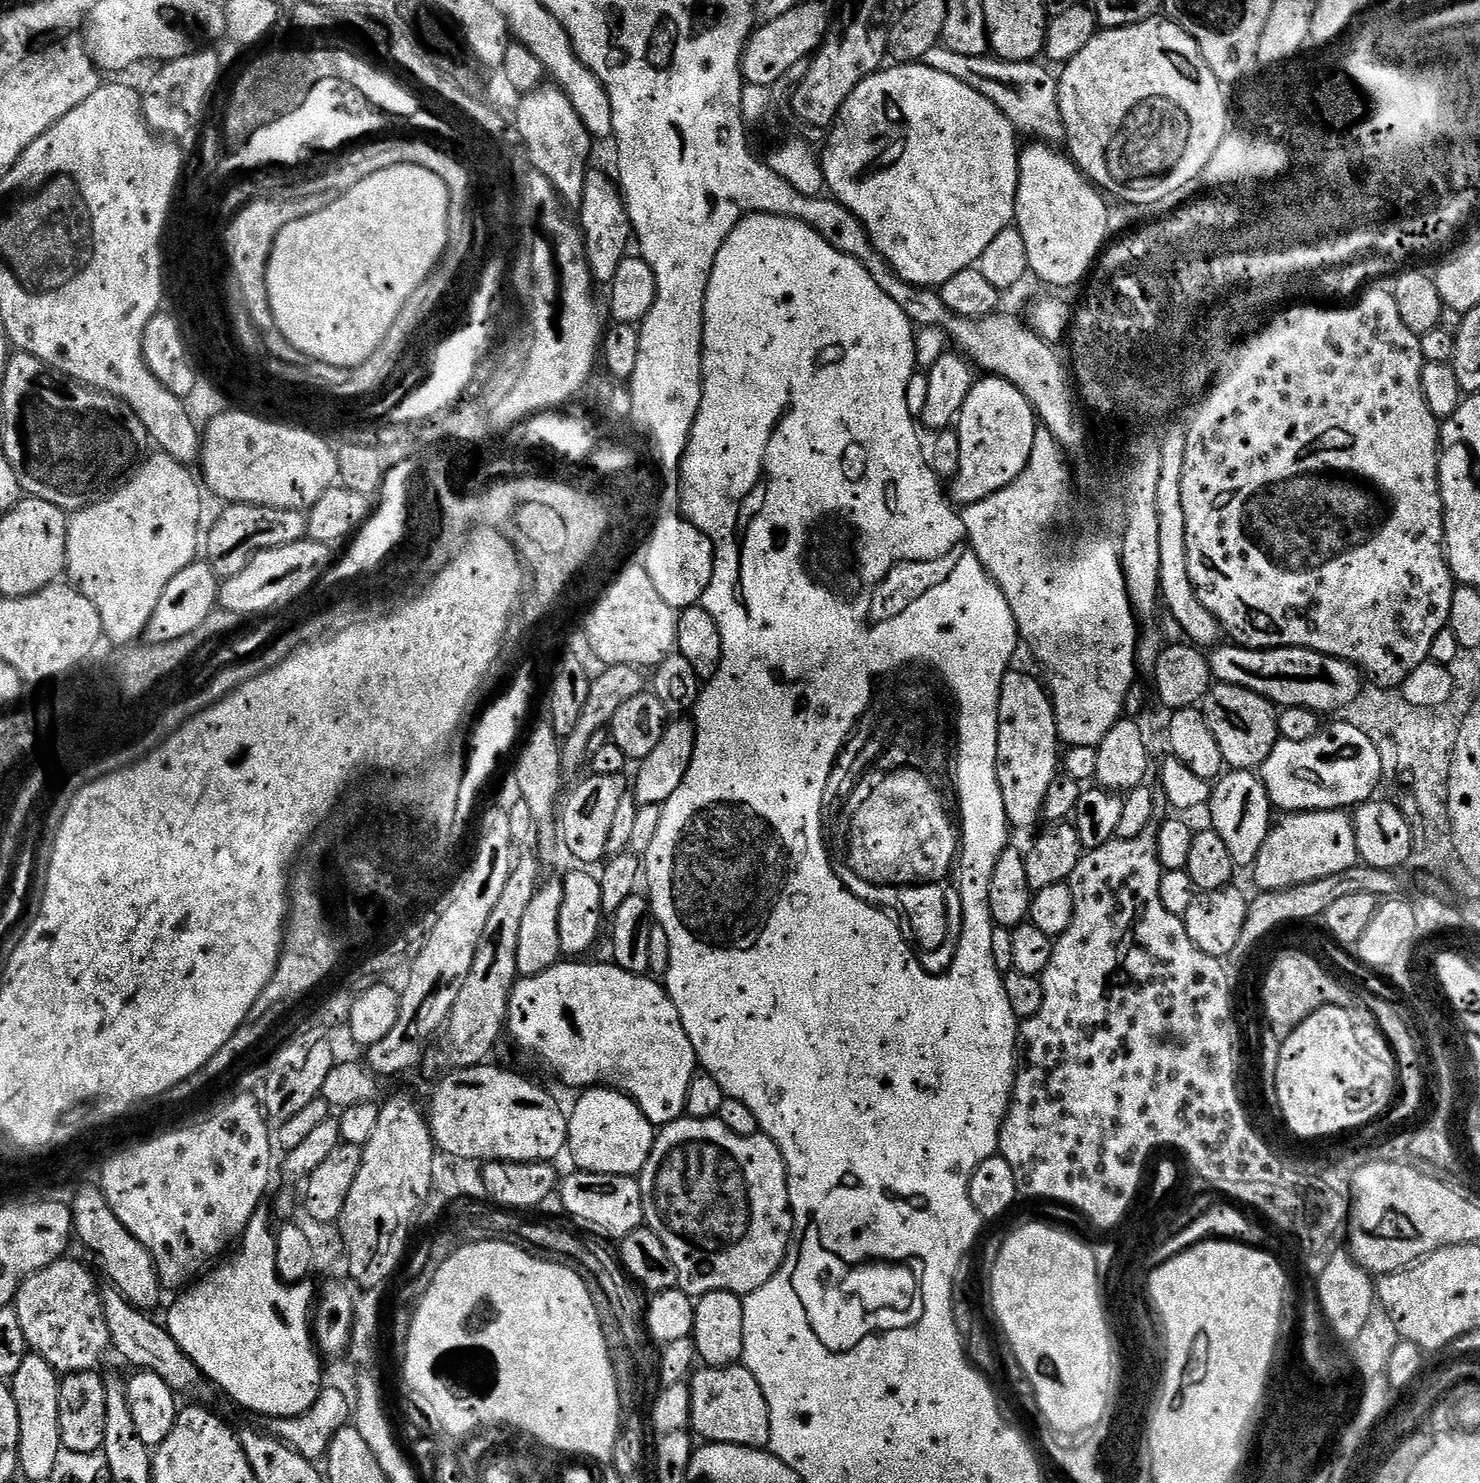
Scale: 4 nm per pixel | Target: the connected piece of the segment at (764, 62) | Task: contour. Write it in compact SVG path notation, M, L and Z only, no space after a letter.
M803 2L796 8L793 8L786 14L782 14L777 20L769 19L766 24L760 28L757 27L752 35L748 37L748 44L744 47L744 58L742 61L742 71L745 81L749 84L757 84L763 88L772 88L776 83L791 70L795 64L803 65L815 53L816 49L824 42L824 37L830 31L830 16L820 4L809 4Z

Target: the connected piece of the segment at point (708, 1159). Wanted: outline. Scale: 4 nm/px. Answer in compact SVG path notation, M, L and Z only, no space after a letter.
M681 1118L672 1124L663 1125L657 1131L656 1140L652 1144L650 1154L644 1163L644 1169L638 1174L642 1190L642 1206L644 1207L644 1224L658 1238L662 1238L662 1246L666 1246L666 1254L670 1254L670 1262L674 1262L676 1282L681 1292L693 1298L699 1298L711 1292L732 1292L735 1296L745 1297L758 1290L758 1286L766 1286L770 1278L784 1265L788 1250L792 1247L792 1207L790 1206L790 1190L788 1189L788 1167L778 1150L776 1141L769 1136L739 1136L734 1130L726 1130L726 1126L718 1118L710 1120L694 1120Z

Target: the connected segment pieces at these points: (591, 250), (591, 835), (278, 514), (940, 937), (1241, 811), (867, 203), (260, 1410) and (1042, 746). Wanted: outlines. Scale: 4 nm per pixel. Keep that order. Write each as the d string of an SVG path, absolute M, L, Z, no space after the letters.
M588 171L586 182L582 186L578 227L584 238L584 253L593 281L600 286L611 285L614 274L618 274L618 266L624 261L624 257L629 255L628 243L631 245L634 240L632 223L628 210L624 207L624 197L613 177L611 180L604 172Z
M588 774L586 778L573 790L562 804L562 811L558 816L559 835L562 837L563 847L577 860L577 865L599 865L608 856L607 843L610 839L610 829L616 817L617 807L620 805L622 794L630 790L630 780L624 774Z
M228 504L225 512L212 524L212 529L206 532L206 548L208 544L208 557L206 563L217 577L227 578L238 574L248 565L259 552L265 552L271 548L281 548L287 544L293 544L305 539L308 534L308 518L303 512L294 510L278 510L266 506L254 506L253 504Z
M948 882L916 883L907 887L887 887L882 896L883 911L891 914L900 933L904 936L909 949L927 972L939 974L946 972L956 957L956 947L960 941L960 927L962 926L962 902L960 901L960 889L948 885Z
M1232 770L1221 775L1215 781L1212 796L1206 805L1207 812L1212 819L1211 831L1216 832L1222 842L1226 842L1237 869L1251 869L1252 863L1258 858L1258 850L1262 850L1262 842L1266 842L1274 827L1274 809L1259 775L1252 770Z
M917 62L915 64L896 64L892 68L885 67L873 76L867 76L857 86L854 94L846 98L836 123L832 125L827 133L828 145L822 148L822 175L827 191L842 206L846 206L862 222L867 230L870 242L878 250L882 257L893 270L903 278L907 284L913 284L916 288L927 288L929 290L939 289L941 284L946 283L958 270L966 270L979 265L982 258L982 250L1002 234L1016 218L1016 195L1018 194L1018 166L1020 165L1021 145L1016 145L1018 133L1013 124L1010 123L1006 114L990 102L974 86L962 82L951 72L934 70L931 63Z
M261 1206L246 1226L235 1249L236 1257L217 1263L207 1275L177 1295L180 1297L168 1312L166 1327L174 1342L178 1342L178 1346L199 1366L205 1377L211 1383L213 1380L230 1399L237 1400L242 1407L260 1416L292 1417L311 1410L322 1389L321 1361L310 1343L310 1309L314 1304L314 1288L312 1292L311 1283L285 1284L280 1279L276 1269L276 1232L272 1228L270 1212L269 1216L267 1207Z
M1015 668L1005 672L999 688L996 766L1003 806L1011 827L1030 828L1041 819L1046 793L1060 768L1058 746L1056 712L1043 683Z

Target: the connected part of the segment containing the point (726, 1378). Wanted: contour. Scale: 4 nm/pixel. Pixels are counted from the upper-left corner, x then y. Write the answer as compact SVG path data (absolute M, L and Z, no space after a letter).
M707 1366L701 1367L699 1370L693 1371L690 1376L688 1389L690 1390L690 1428L697 1437L701 1436L701 1441L709 1444L737 1444L738 1446L746 1446L747 1448L758 1448L761 1450L767 1449L770 1445L770 1410L766 1406L766 1394L762 1394L762 1386L758 1386L758 1378L754 1378L754 1374L750 1374L750 1370L743 1366L733 1366L730 1368L710 1368Z

